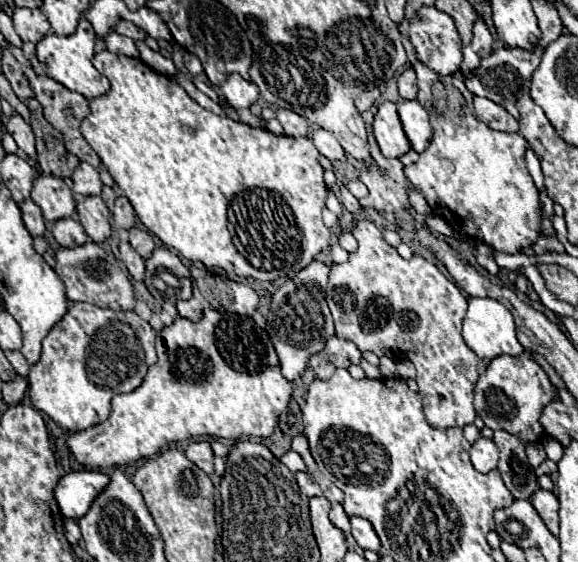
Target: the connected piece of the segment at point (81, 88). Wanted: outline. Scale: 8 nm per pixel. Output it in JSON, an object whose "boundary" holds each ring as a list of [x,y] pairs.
{"boundary":[[[82,17],[78,21],[78,29],[72,35],[60,37],[60,35],[46,35],[42,41],[36,43],[36,57],[44,67],[44,73],[48,77],[52,77],[54,81],[62,83],[64,87],[68,87],[70,91],[76,91],[80,95],[84,95],[86,99],[94,99],[104,95],[110,89],[110,83],[104,75],[100,75],[96,71],[96,67],[92,65],[92,57],[94,57],[94,47],[96,47],[96,35],[94,29],[90,27],[90,23]]]}

